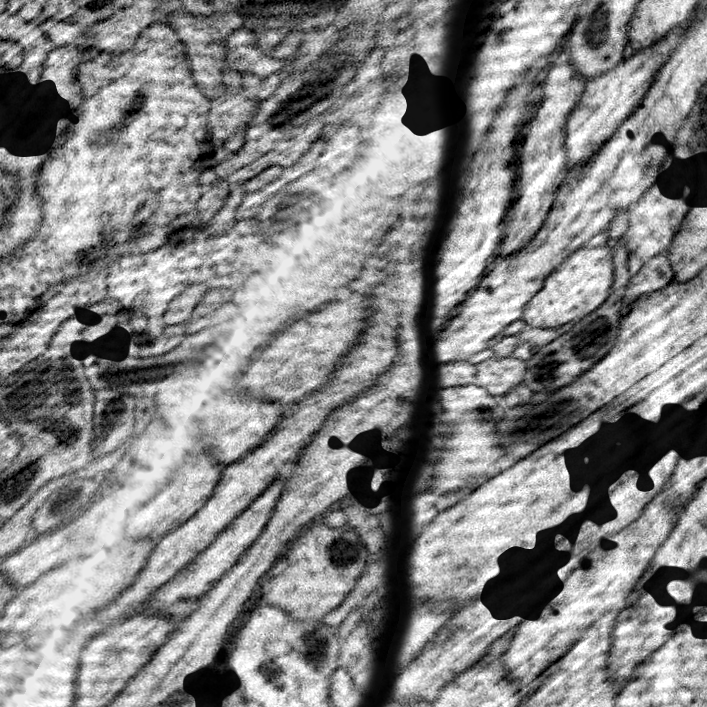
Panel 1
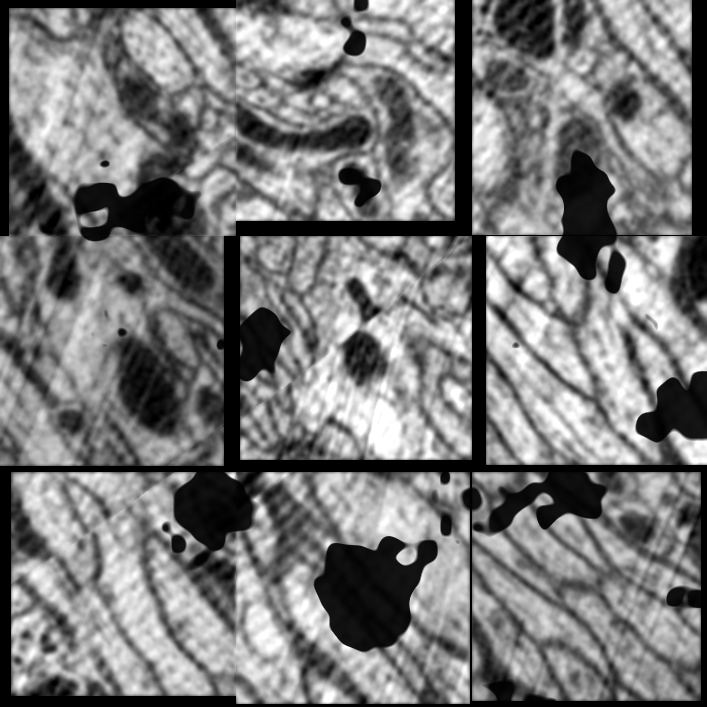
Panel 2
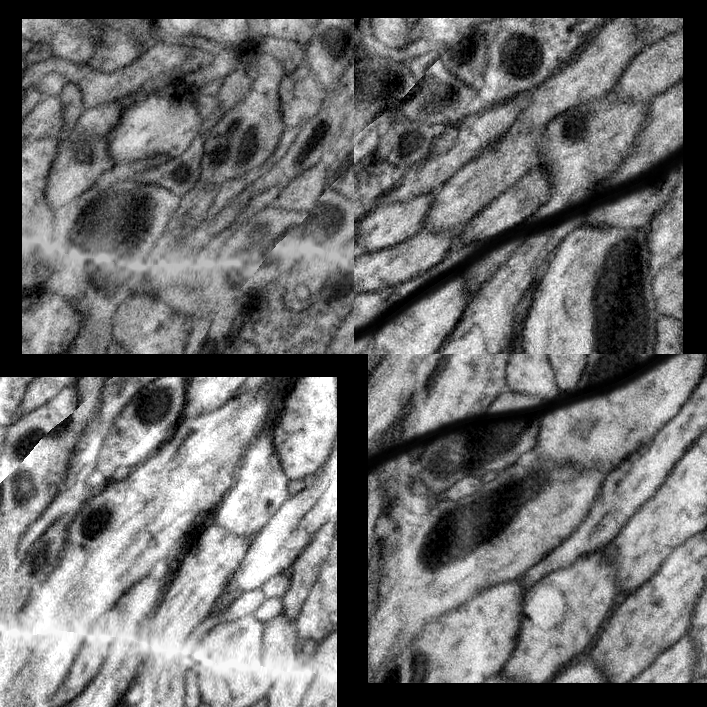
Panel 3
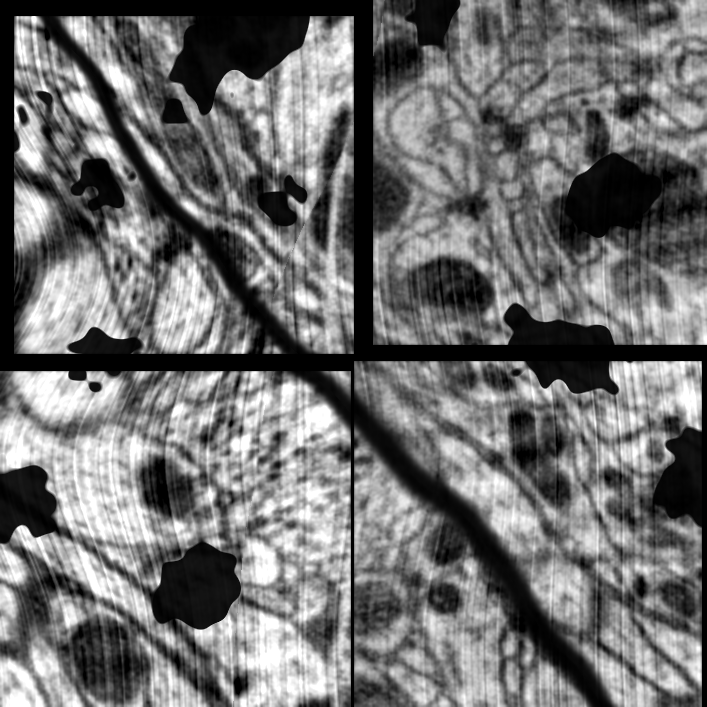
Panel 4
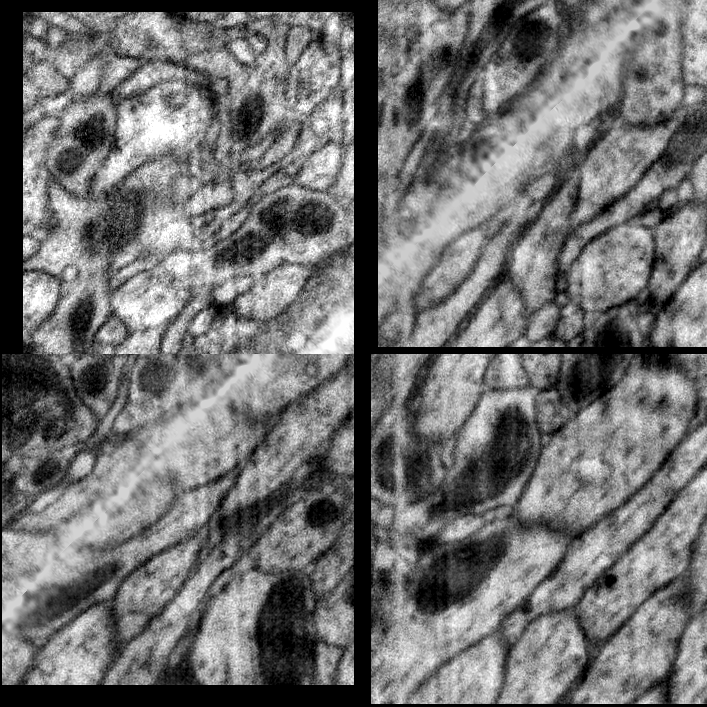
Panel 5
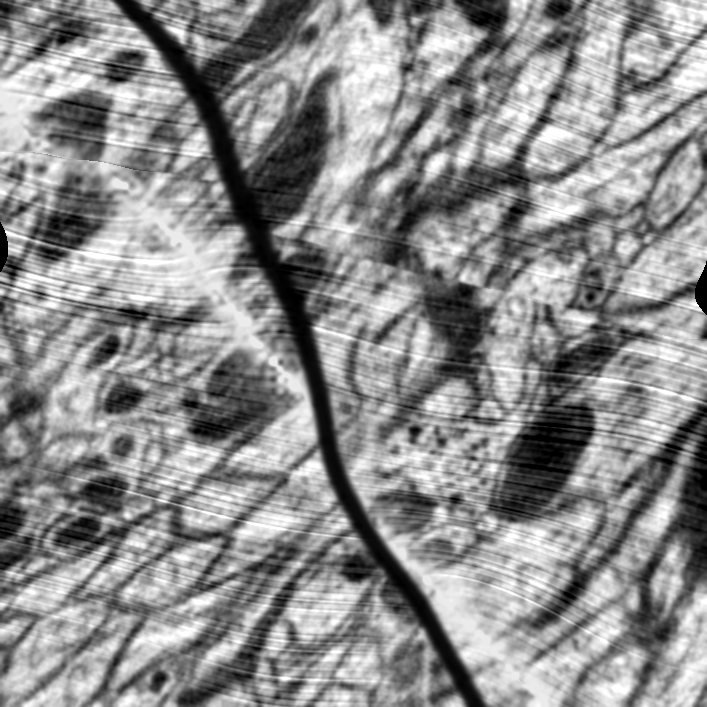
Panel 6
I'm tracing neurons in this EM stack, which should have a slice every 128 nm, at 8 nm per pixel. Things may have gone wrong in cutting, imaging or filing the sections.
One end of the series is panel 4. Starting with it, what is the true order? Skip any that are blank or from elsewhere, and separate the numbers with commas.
4, 6, 2, 1, 5, 3

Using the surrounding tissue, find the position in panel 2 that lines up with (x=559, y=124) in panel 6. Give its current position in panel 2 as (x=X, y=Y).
(x=620, y=375)

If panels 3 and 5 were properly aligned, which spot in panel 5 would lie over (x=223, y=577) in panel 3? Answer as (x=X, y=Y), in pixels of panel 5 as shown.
(x=619, y=184)

